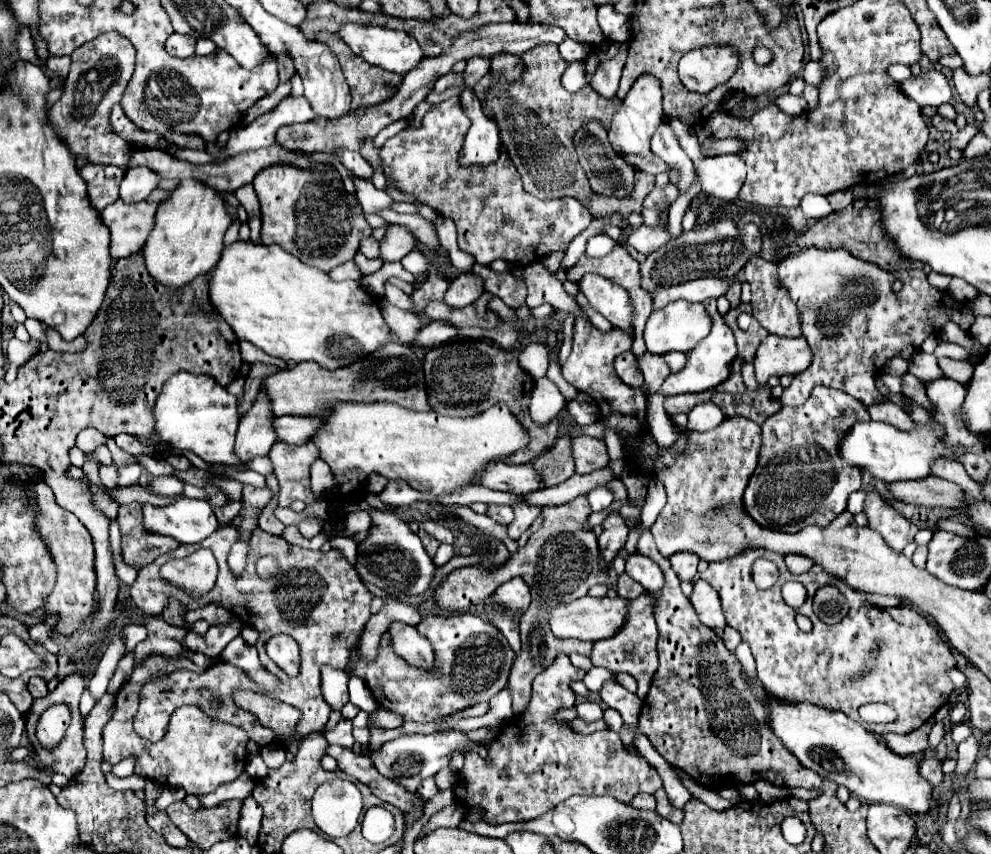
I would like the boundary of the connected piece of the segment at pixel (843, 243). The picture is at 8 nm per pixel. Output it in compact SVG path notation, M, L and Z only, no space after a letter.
M869 198L855 200L847 208L817 220L803 236L797 238L795 244L791 244L791 252L811 248L811 246L815 246L815 248L845 248L853 256L857 256L857 258L861 258L865 262L879 264L885 270L895 268L897 264L905 262L905 258L897 254L891 240L883 234L883 230L879 226L879 218L881 218L881 214L879 214L879 208L877 208L877 204L873 200L869 200Z

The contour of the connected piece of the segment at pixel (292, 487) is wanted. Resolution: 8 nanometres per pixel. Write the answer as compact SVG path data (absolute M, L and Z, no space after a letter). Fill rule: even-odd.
M275 442L269 458L279 480L279 506L289 506L293 500L303 500L313 504L315 496L309 486L309 468L319 458L315 444L307 442L301 446L291 446L285 442Z

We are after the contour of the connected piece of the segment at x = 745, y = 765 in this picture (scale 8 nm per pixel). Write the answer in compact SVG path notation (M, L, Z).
M641 530L637 552L659 564L665 576L661 592L649 592L659 626L659 668L643 702L637 730L651 740L653 748L667 762L679 766L695 782L711 790L757 778L787 788L819 788L821 776L801 766L769 730L763 698L749 686L735 654L723 646L723 640L711 628L699 622L689 598L679 588L679 578L669 560L659 554L651 530Z

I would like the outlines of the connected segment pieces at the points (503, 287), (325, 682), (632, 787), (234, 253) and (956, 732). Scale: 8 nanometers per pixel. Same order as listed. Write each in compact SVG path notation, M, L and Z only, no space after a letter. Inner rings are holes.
M475 264L471 270L475 276L481 276L485 290L493 296L499 296L507 306L519 308L525 304L527 298L527 286L523 280L517 280L511 272L495 272L489 266Z
M333 668L323 670L321 688L323 688L325 700L333 710L341 710L349 702L347 682L349 682L349 676L343 670L333 670Z
M557 656L557 660L541 672L532 683L532 696L526 710L521 716L515 716L491 742L489 746L489 758L481 758L477 754L465 752L465 766L457 774L457 786L455 796L457 800L471 808L481 806L485 810L485 822L489 824L503 824L503 822L521 822L521 820L533 820L549 810L553 810L561 800L567 800L573 794L581 796L613 796L615 800L629 802L637 794L653 794L663 786L657 770L647 764L645 758L633 756L623 748L623 742L617 732L603 730L589 736L575 734L569 726L563 722L551 722L551 716L560 709L573 708L575 706L575 692L571 688L571 682L583 680L585 671L573 666L567 656Z
M233 242L223 248L217 266L209 280L209 300L213 308L223 316L223 320L233 328L239 340L247 340L261 348L263 352L277 356L285 362L317 362L323 368L335 370L349 366L351 362L367 356L377 346L389 342L389 328L381 316L379 300L361 288L355 280L333 282L329 276L317 268L307 266L283 248L253 244L253 242Z
M965 723L958 724L951 729L951 736L956 744L972 735L972 728Z

